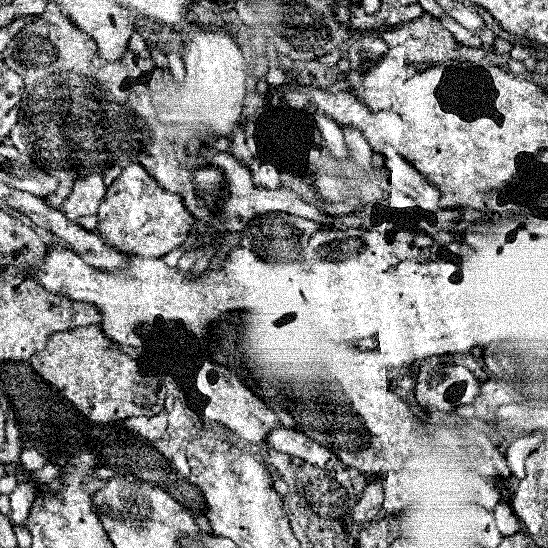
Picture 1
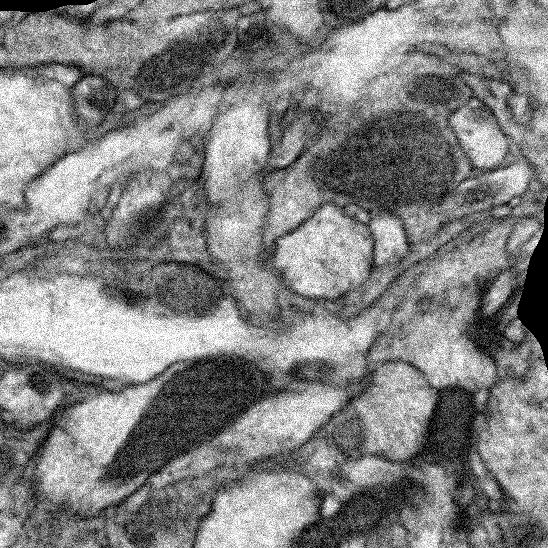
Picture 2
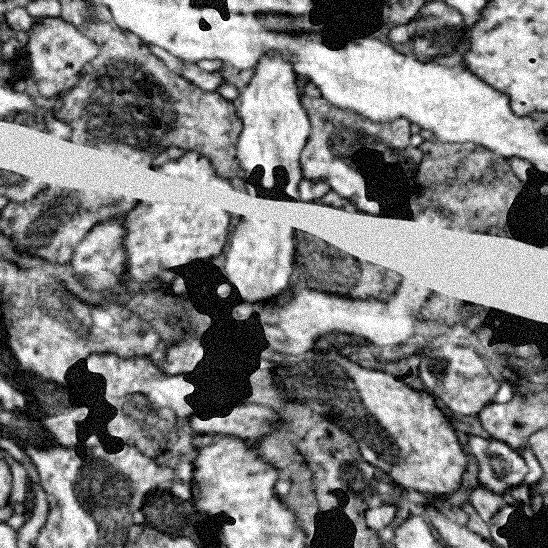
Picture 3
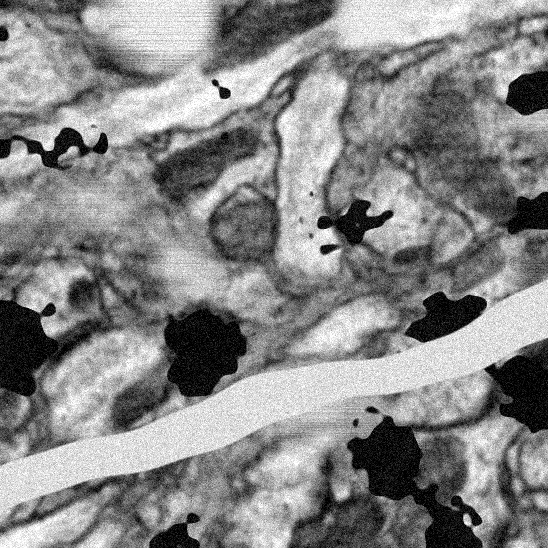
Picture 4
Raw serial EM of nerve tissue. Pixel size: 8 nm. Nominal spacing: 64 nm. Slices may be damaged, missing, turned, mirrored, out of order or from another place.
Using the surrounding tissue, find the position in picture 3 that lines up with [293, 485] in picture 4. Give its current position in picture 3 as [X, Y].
[224, 484]

